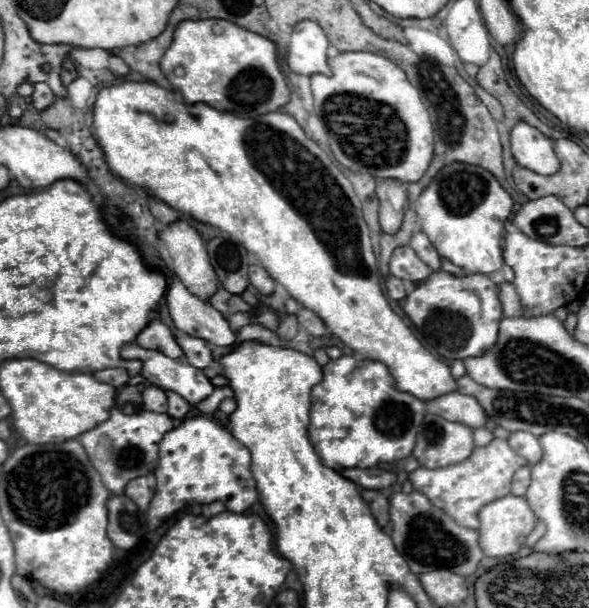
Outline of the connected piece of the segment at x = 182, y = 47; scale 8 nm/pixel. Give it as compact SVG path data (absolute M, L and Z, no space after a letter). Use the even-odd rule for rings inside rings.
M225 19L181 21L175 29L171 47L161 59L161 71L167 81L183 93L187 103L203 101L239 117L241 113L259 117L279 111L289 103L291 95L277 63L277 45Z

